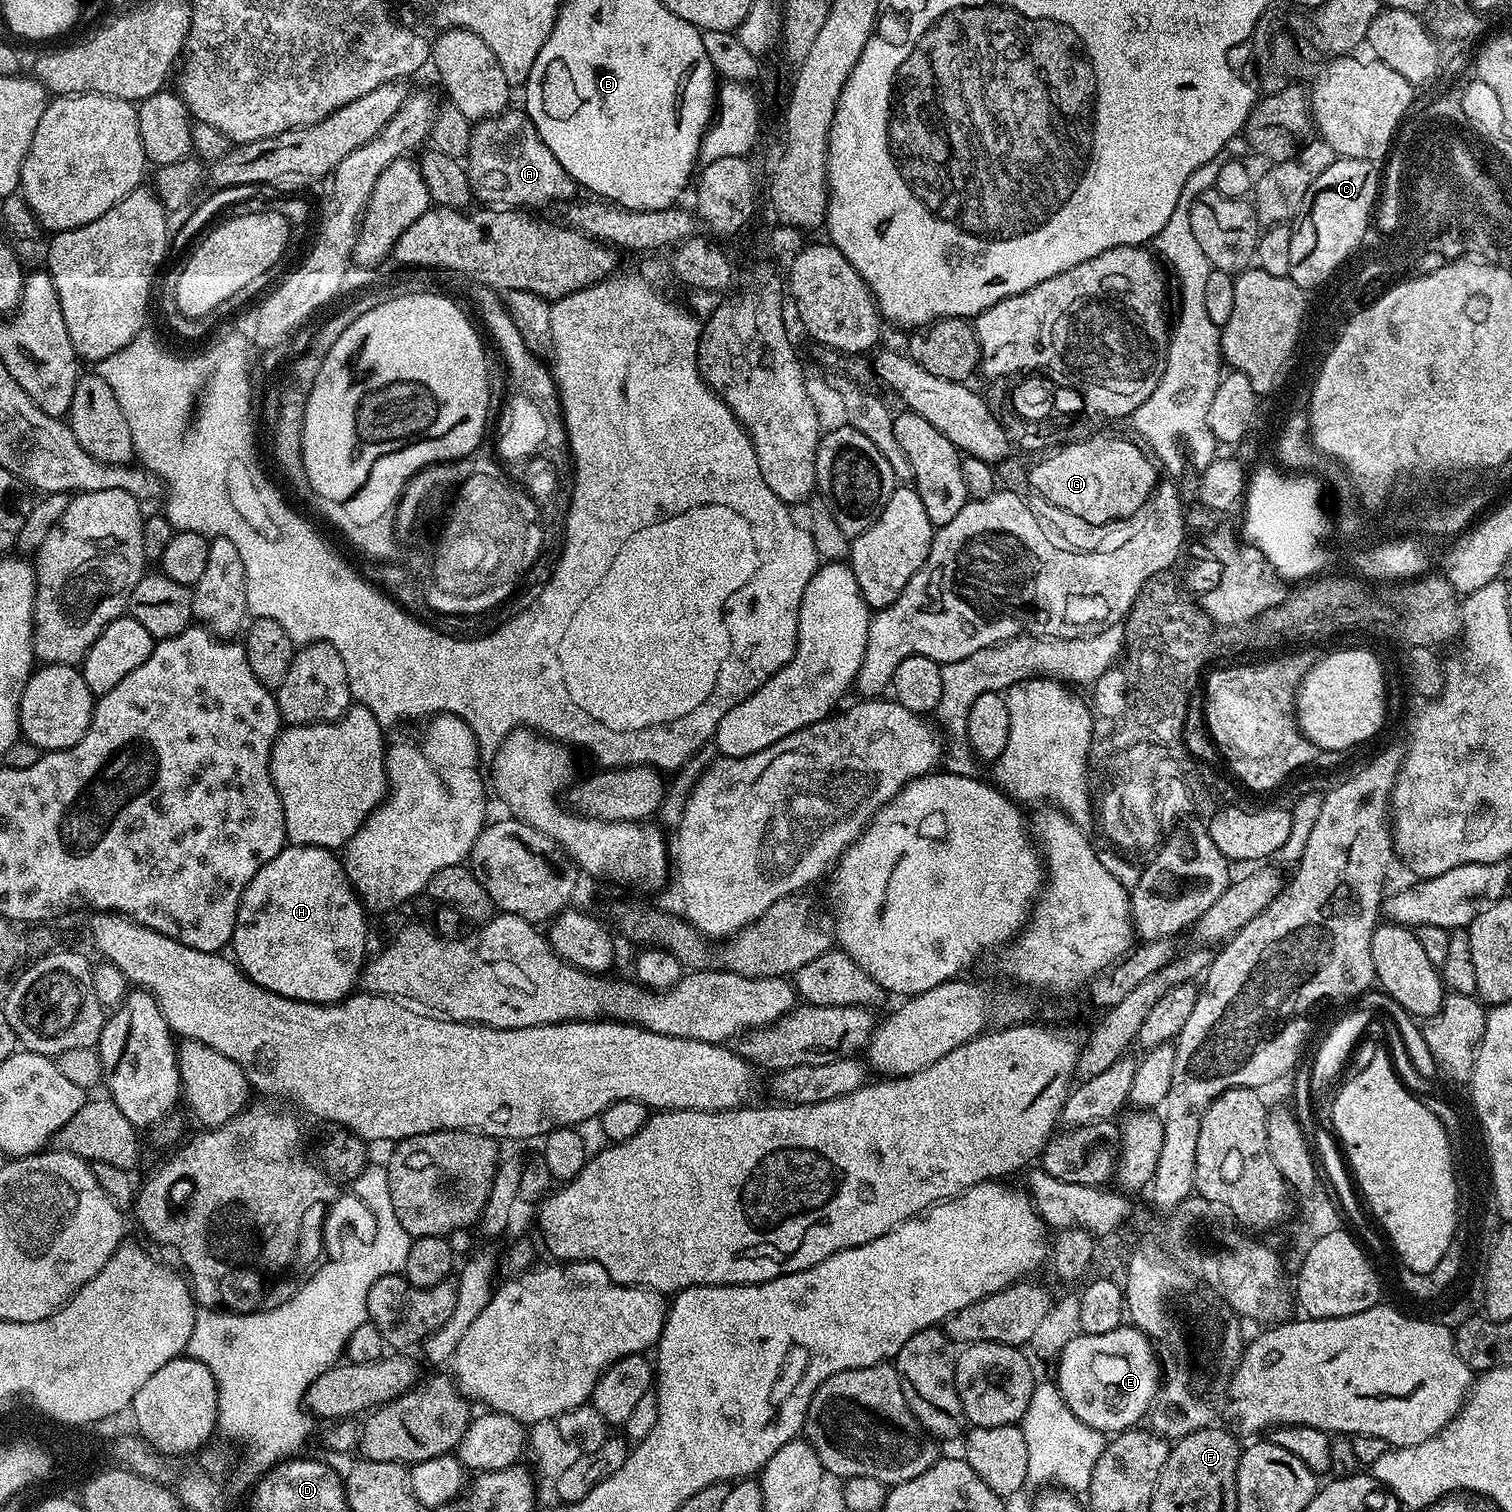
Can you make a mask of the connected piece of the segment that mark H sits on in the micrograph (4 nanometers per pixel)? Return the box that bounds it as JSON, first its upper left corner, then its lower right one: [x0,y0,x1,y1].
[230,844,368,1004]

